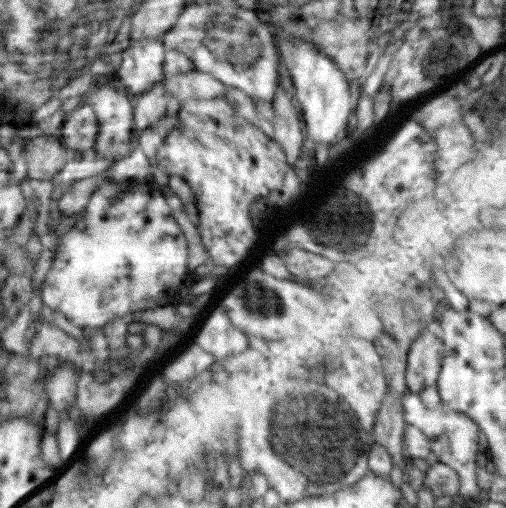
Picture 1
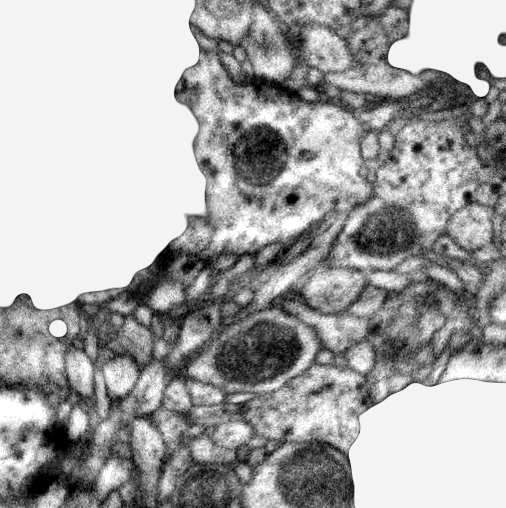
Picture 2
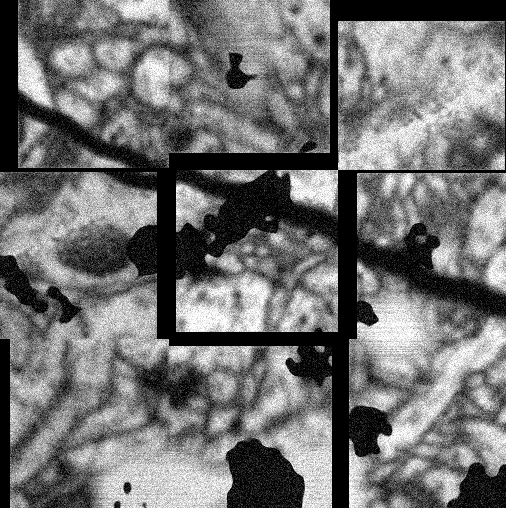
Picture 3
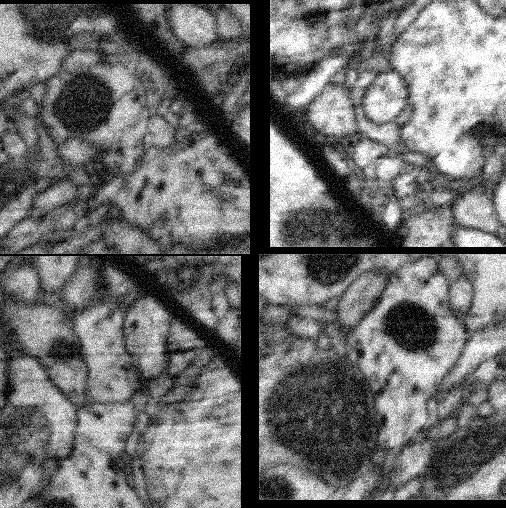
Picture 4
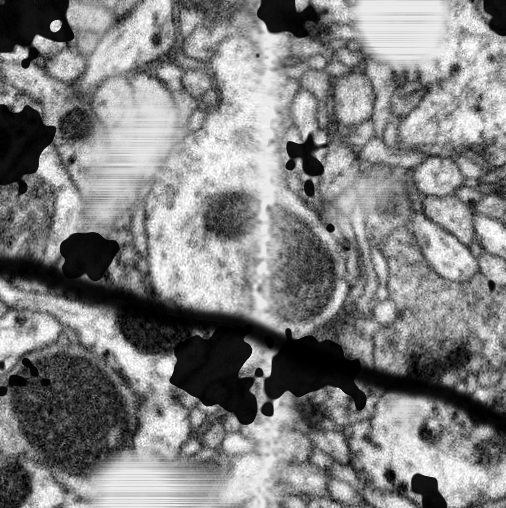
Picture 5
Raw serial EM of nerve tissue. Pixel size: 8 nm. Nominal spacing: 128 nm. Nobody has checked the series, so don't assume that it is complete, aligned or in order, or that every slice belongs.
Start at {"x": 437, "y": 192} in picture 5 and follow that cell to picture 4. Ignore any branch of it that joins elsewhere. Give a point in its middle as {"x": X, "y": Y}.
{"x": 457, "y": 156}

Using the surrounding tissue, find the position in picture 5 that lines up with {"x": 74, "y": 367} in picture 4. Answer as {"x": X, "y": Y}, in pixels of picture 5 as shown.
{"x": 86, "y": 134}

